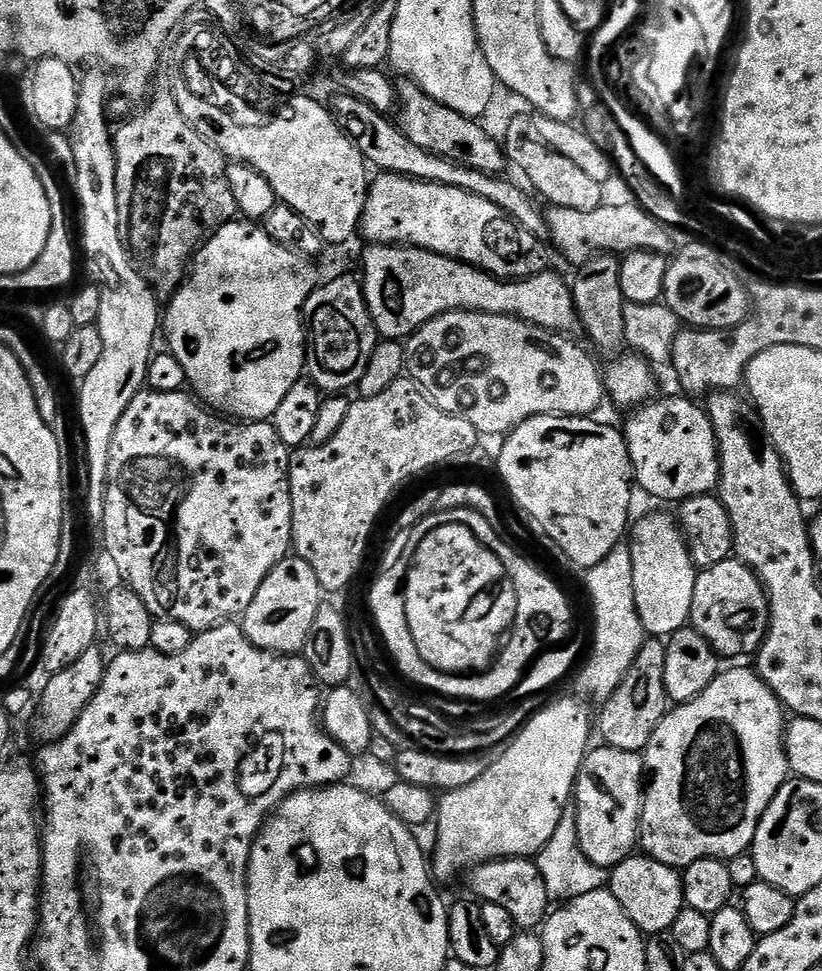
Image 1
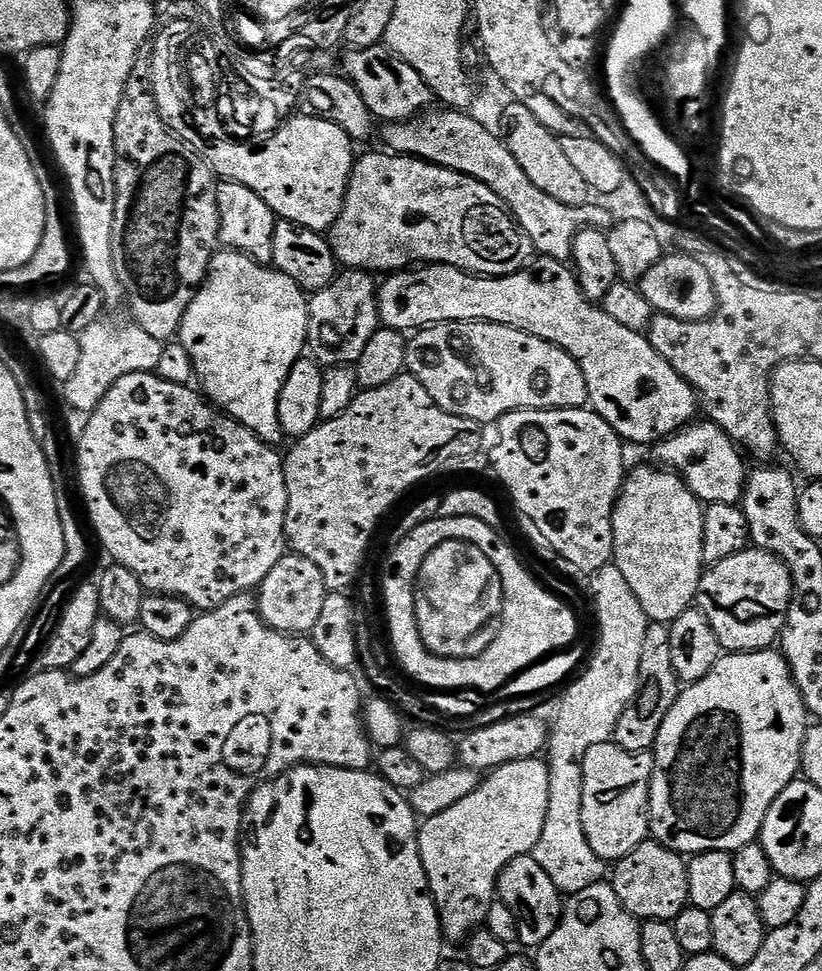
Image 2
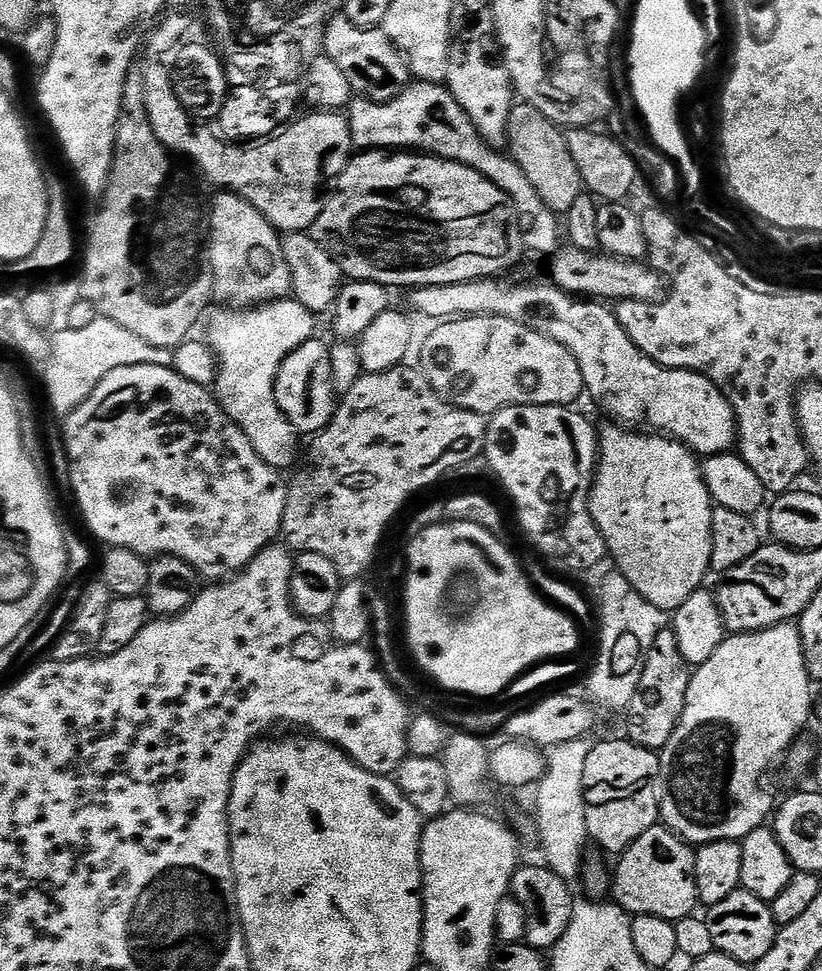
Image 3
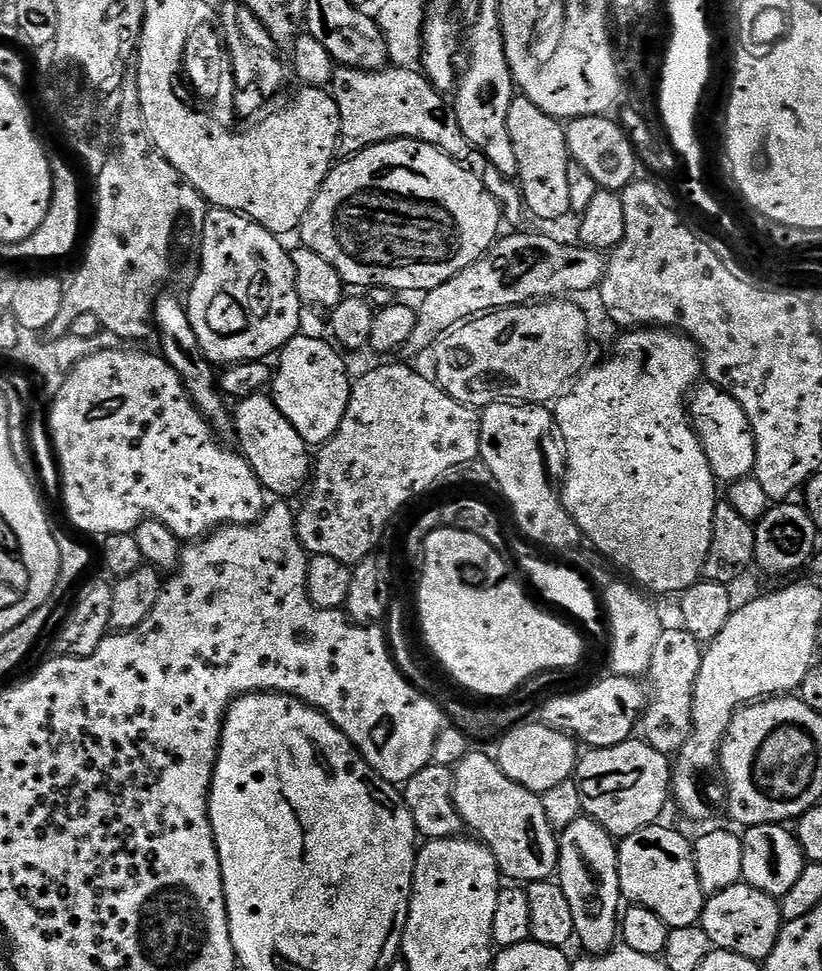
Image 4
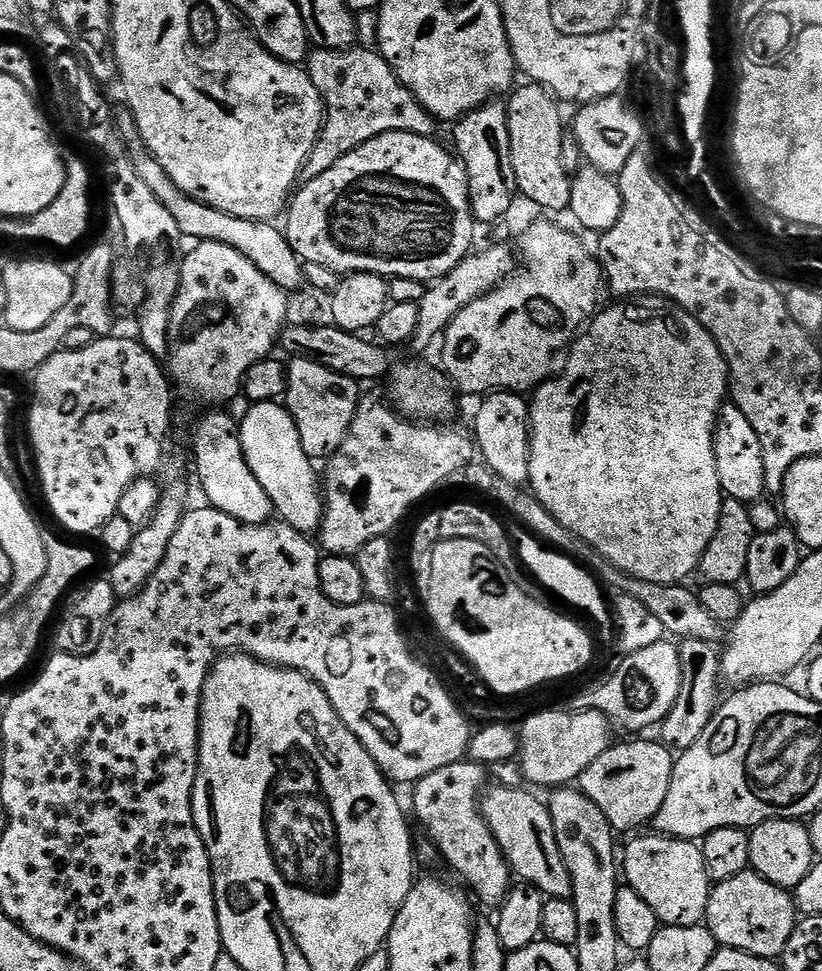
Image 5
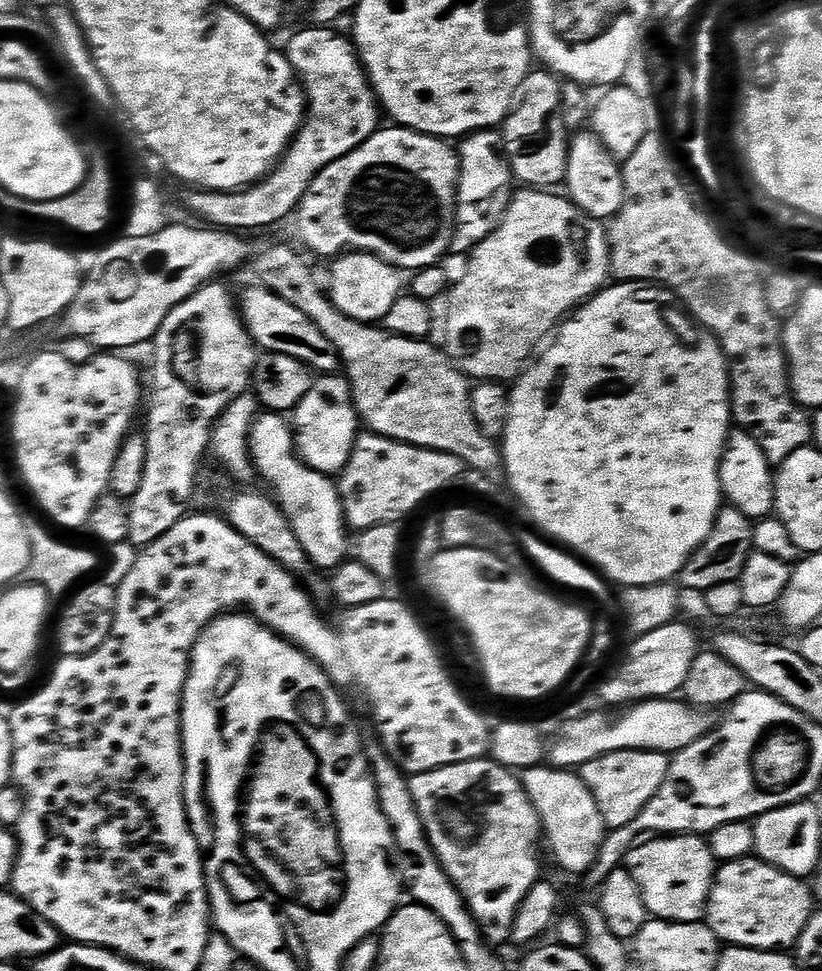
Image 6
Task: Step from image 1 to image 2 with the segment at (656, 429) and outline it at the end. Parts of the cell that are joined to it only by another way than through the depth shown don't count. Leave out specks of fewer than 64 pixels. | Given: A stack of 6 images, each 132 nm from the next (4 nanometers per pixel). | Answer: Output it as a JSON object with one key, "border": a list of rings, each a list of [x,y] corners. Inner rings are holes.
{"border":[[[693,422],[667,440],[660,441],[659,463],[677,476],[682,476],[688,483],[688,489],[705,505],[740,504],[744,499],[744,485],[750,475],[749,469],[744,469],[745,457],[736,441],[731,440],[717,424],[700,423]]]}

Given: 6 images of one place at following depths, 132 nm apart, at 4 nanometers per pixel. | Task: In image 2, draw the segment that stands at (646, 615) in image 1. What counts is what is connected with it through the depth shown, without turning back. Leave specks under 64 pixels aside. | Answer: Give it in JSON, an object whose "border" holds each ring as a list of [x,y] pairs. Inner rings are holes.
{"border":[[[663,467],[636,468],[627,473],[616,508],[612,512],[614,526],[614,562],[630,582],[630,590],[638,598],[649,621],[671,625],[686,609],[693,607],[700,577],[706,571],[702,542],[704,541],[705,505],[688,489],[682,476]]]}

